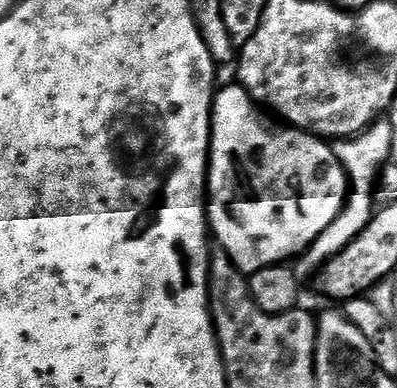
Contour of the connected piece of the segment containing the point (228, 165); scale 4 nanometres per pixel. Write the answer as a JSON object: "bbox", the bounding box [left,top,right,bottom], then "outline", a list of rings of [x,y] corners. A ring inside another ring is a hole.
{"bbox":[208,84,350,276],"outline":[[[233,84],[225,90],[224,87],[217,89],[212,102],[212,141],[208,159],[208,224],[215,245],[217,242],[221,246],[227,259],[245,276],[254,275],[267,266],[287,263],[304,253],[330,224],[334,224],[350,193],[349,179],[327,141],[295,128],[275,130],[264,123],[263,116],[243,86]]]}

